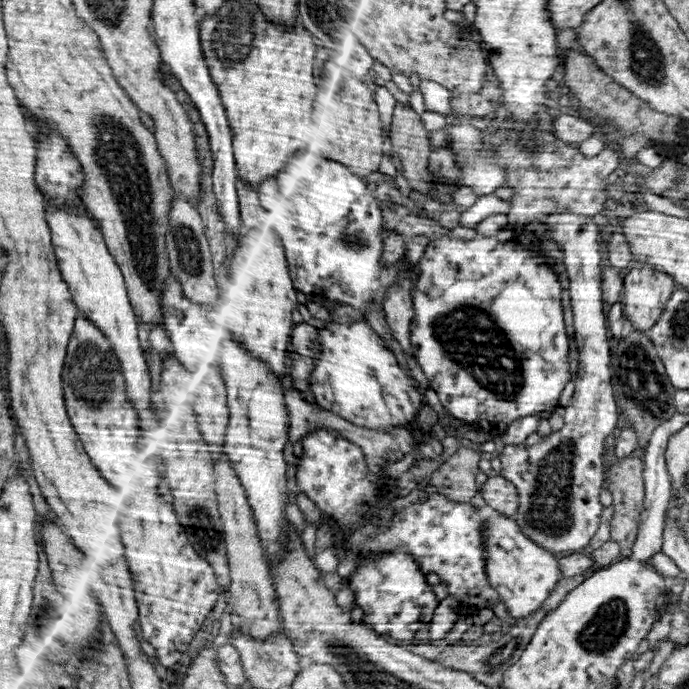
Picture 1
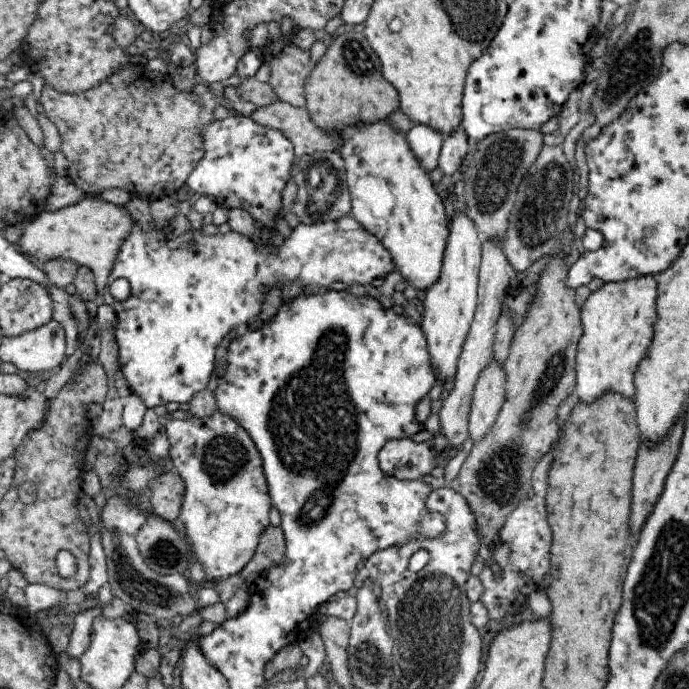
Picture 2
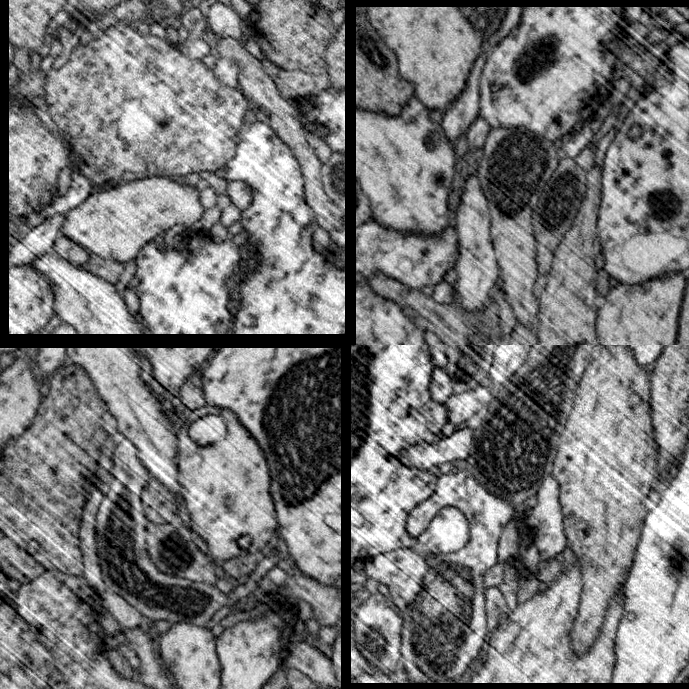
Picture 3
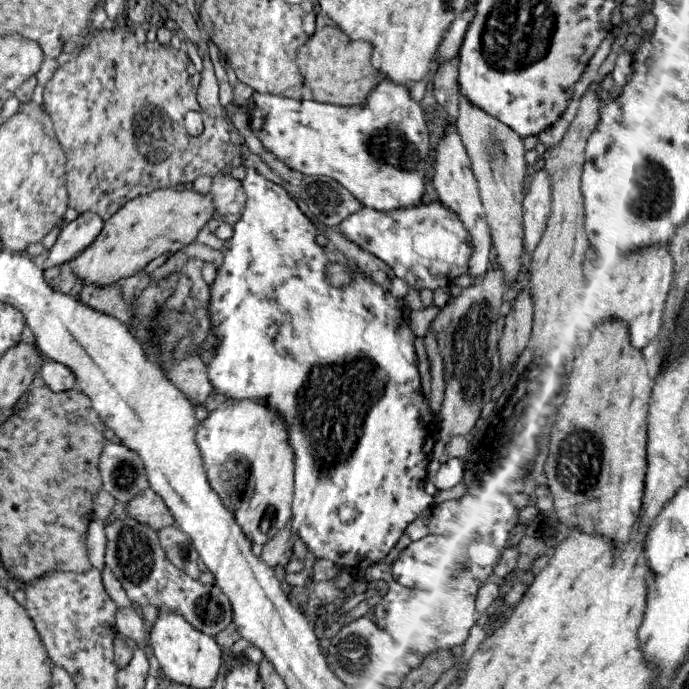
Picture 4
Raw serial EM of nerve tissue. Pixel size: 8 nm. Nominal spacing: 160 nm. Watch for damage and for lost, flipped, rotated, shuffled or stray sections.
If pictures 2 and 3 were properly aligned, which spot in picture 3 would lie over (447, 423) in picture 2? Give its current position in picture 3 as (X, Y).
(453, 416)

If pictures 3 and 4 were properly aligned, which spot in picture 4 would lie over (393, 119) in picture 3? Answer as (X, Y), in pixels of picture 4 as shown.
(362, 117)

